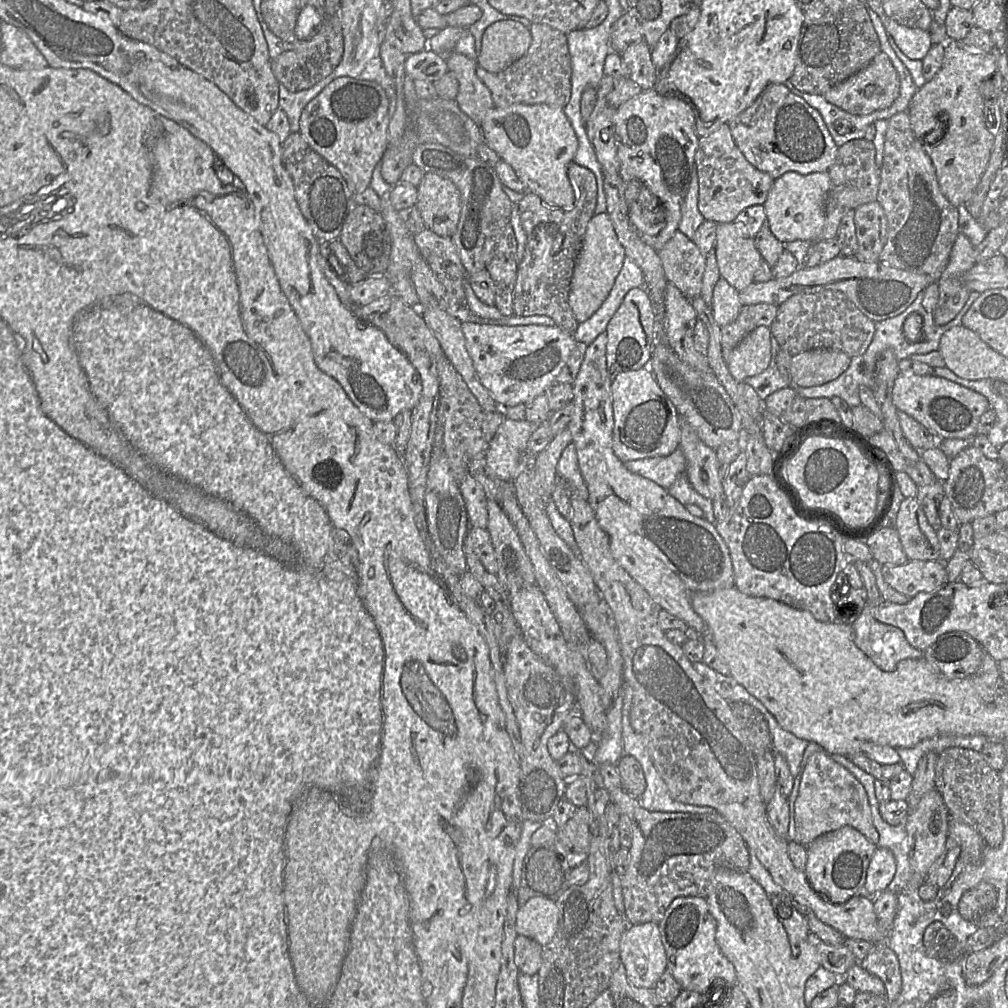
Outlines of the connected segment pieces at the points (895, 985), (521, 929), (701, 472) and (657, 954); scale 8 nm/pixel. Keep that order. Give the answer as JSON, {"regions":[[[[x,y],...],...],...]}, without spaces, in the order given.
{"regions":[[[[875,944],[872,952],[859,962],[861,967],[879,977],[885,986],[885,997],[893,1002],[902,988],[899,960],[895,952],[884,944]]],[[[533,897],[520,905],[516,914],[515,930],[518,935],[545,946],[556,933],[558,916],[559,911],[554,900]]],[[[681,420],[680,446],[686,459],[685,475],[702,497],[718,500],[723,494],[715,450],[704,444],[696,431]]],[[[657,923],[634,924],[620,939],[619,959],[629,982],[637,988],[652,988],[667,970],[667,956]]]]}

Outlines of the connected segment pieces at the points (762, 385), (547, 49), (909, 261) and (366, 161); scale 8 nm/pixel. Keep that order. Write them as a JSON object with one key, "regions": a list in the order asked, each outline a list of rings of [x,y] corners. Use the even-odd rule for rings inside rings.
{"regions":[[[[771,337],[770,365],[762,373],[743,380],[744,383],[754,388],[761,401],[764,401],[770,394],[782,388],[793,387],[790,378],[782,376],[777,368],[776,356],[779,350],[778,342]]],[[[532,23],[532,41],[520,59],[499,73],[477,66],[476,75],[490,90],[495,106],[546,104],[564,108],[571,99],[571,62],[566,35],[544,24]]],[[[902,111],[888,120],[885,134],[883,162],[880,169],[880,185],[876,200],[887,217],[888,229],[885,246],[878,261],[889,266],[919,274],[927,274],[938,281],[945,270],[958,234],[958,207],[952,205],[942,193],[936,170],[924,144],[915,136],[908,112]]],[[[338,77],[305,106],[298,132],[315,152],[339,170],[350,189],[362,192],[370,187],[374,170],[388,148],[390,119],[390,100],[379,84]]]]}

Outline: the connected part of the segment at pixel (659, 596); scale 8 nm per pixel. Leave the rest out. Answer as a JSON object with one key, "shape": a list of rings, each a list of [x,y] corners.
{"shape":[[[600,334],[588,345],[578,375],[573,382],[573,411],[566,428],[576,447],[581,474],[588,488],[588,502],[595,517],[609,537],[612,556],[620,566],[660,605],[662,610],[683,620],[692,636],[703,641],[702,663],[722,675],[731,676],[720,657],[704,620],[695,613],[691,598],[696,593],[712,592],[734,586],[734,574],[729,549],[716,530],[715,522],[690,514],[686,507],[655,482],[630,472],[613,451],[614,413],[611,395],[612,380],[607,370],[607,334]]]}

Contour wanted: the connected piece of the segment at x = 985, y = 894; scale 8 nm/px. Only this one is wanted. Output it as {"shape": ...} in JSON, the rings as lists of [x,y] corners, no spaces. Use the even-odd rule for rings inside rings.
{"shape":[[[980,882],[963,894],[959,901],[959,912],[970,922],[977,922],[989,910],[995,909],[997,891],[987,882]]]}

